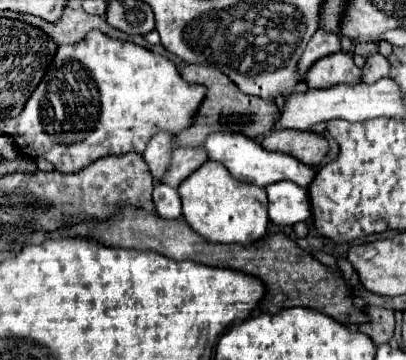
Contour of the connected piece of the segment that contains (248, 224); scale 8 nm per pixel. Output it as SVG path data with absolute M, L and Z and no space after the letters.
M206 161L180 187L182 215L188 225L210 243L252 245L266 235L268 229L268 199L262 187L242 185L226 173L224 165Z

